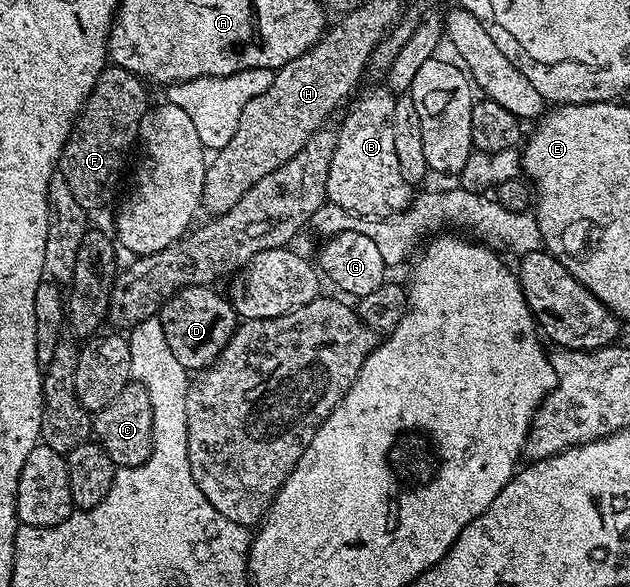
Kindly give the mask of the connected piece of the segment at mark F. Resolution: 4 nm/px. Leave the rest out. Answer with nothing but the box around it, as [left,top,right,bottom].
[59,66,151,210]

